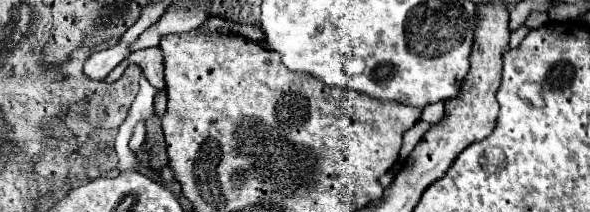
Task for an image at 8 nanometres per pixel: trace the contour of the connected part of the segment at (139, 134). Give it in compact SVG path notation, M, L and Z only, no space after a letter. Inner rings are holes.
M141 121L141 123L135 127L135 131L133 131L133 137L131 137L131 141L129 141L129 147L131 147L131 151L137 151L143 143L145 143L145 123Z

